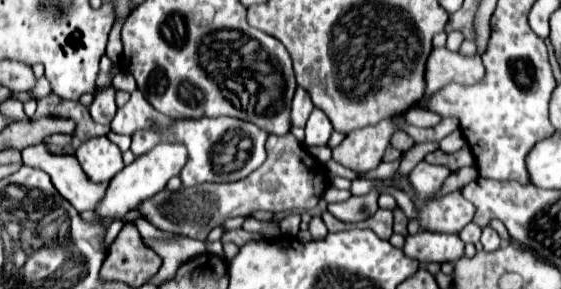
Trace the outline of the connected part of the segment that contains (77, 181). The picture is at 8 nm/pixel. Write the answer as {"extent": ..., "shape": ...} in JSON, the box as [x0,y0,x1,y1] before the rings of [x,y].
{"extent":[23,144,105,212],"shape":[[[45,144],[27,146],[23,150],[23,164],[39,168],[51,176],[57,192],[73,204],[77,212],[93,210],[93,204],[105,194],[105,184],[93,184],[81,170],[75,156],[53,156],[47,152]]]}

